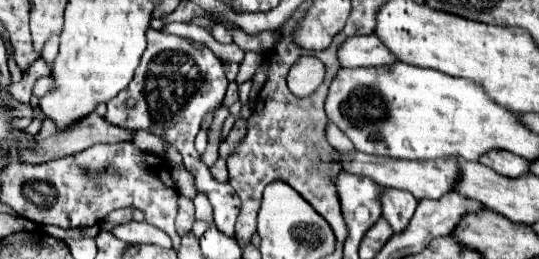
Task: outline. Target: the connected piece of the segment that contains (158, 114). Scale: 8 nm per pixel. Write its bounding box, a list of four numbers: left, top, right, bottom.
[105,28,239,236]

